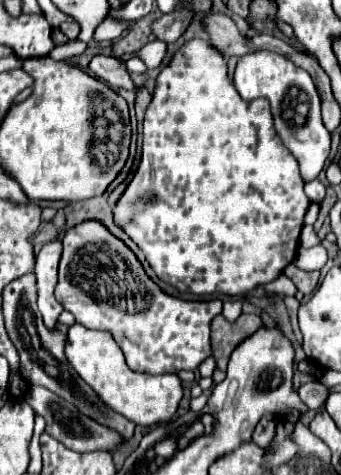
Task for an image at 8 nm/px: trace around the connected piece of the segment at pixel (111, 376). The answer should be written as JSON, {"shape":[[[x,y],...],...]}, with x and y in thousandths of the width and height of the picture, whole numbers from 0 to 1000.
{"shape":[[[217,680],[199,693],[194,752],[223,785],[293,832],[293,840],[305,840],[305,848],[317,848],[334,865],[358,869],[399,895],[434,899],[493,886],[522,861],[534,840],[534,806],[522,789],[434,789],[375,777],[358,735],[340,726],[317,697],[252,693],[246,684]]]}

